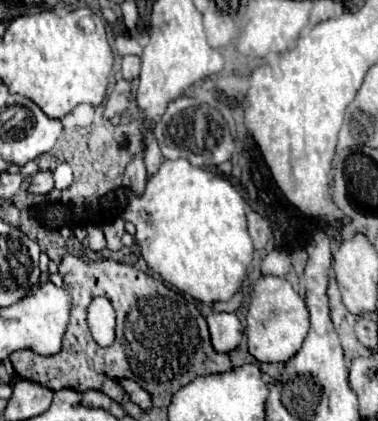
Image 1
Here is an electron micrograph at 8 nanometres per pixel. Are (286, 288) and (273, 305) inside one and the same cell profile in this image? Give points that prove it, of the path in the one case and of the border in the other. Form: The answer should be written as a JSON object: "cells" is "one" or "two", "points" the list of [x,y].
{"cells":"one","points":[[279,299]]}

